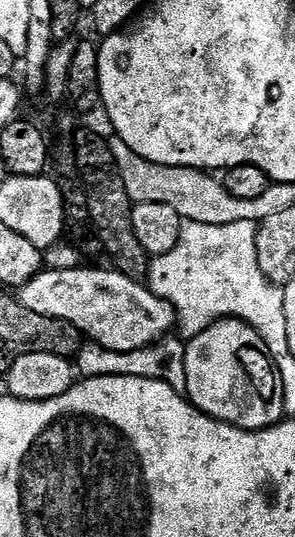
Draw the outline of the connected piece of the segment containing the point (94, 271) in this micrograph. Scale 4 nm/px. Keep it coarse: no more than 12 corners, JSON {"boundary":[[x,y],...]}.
{"boundary":[[105,268],[42,270],[27,310],[112,352],[166,339],[177,313]]}

